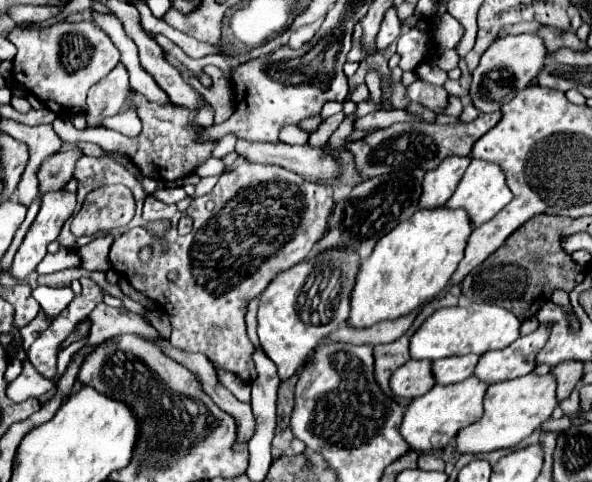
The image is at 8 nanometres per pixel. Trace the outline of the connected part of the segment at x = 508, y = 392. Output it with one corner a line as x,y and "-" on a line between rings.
528,373
518,379
502,381
496,385
490,385
484,395
484,413
478,421
468,425
466,429
460,429
454,439
454,451
460,455
466,453
488,453
504,447
516,447
520,441
532,435
532,431
552,415
554,407
558,405
556,399
556,381
552,373
548,375
534,375

